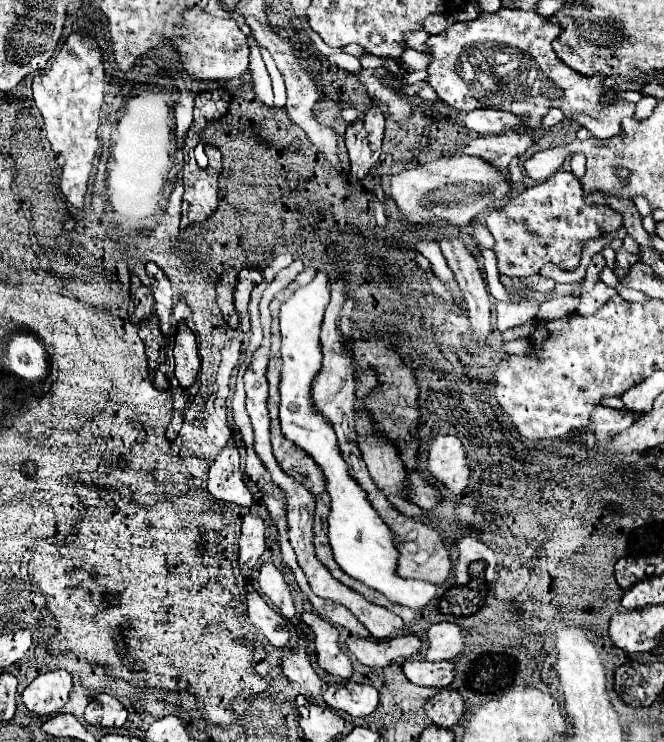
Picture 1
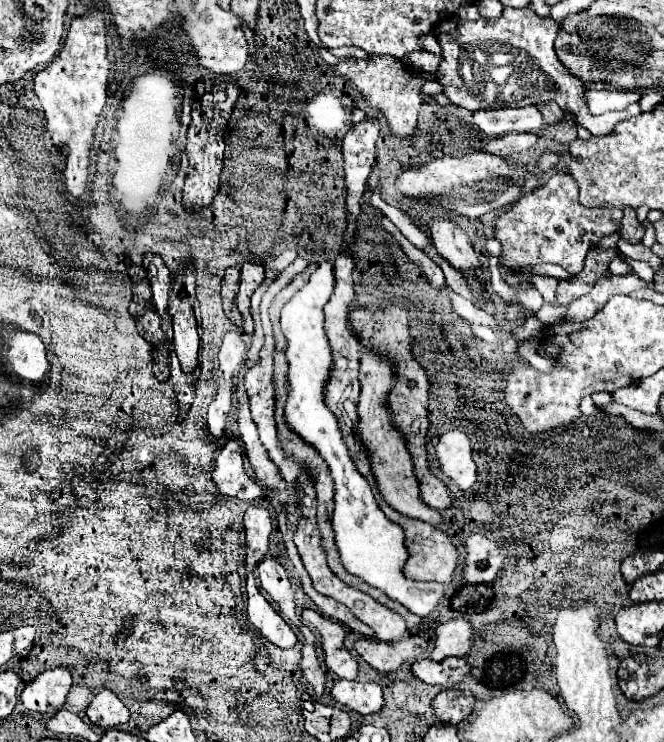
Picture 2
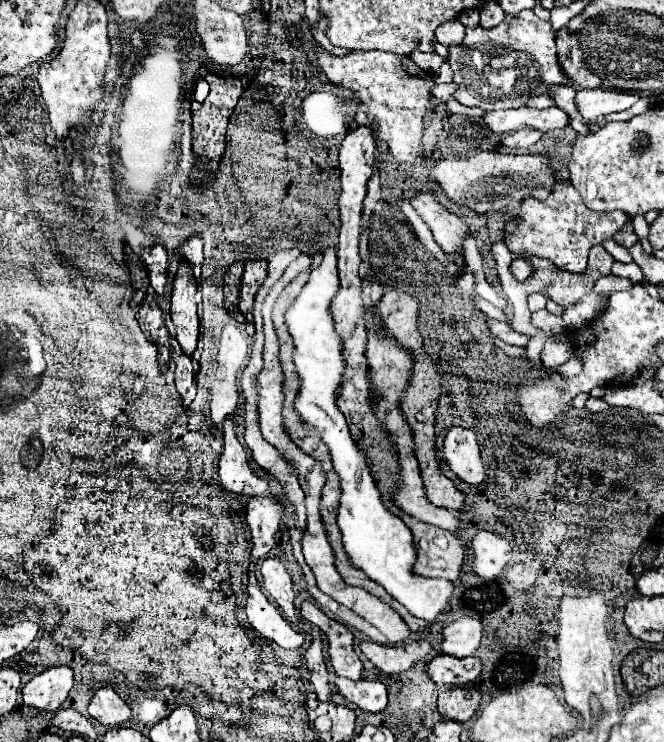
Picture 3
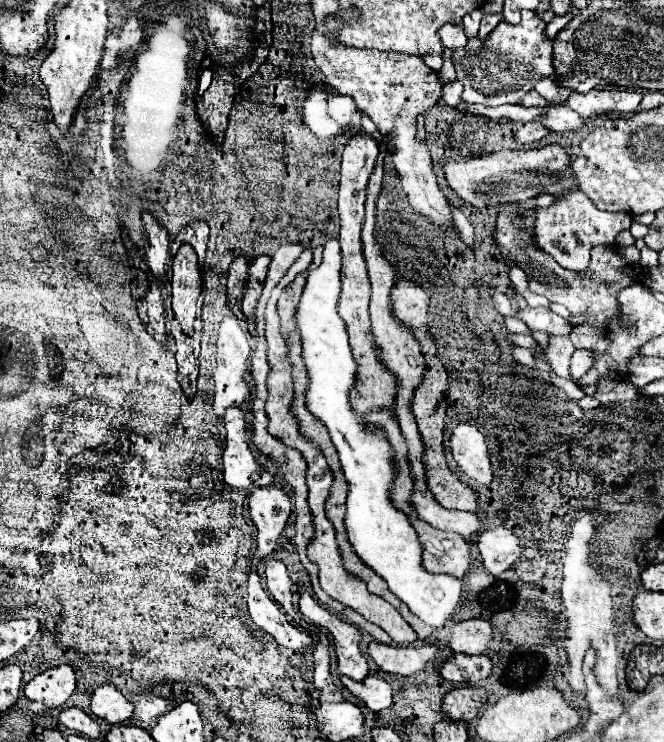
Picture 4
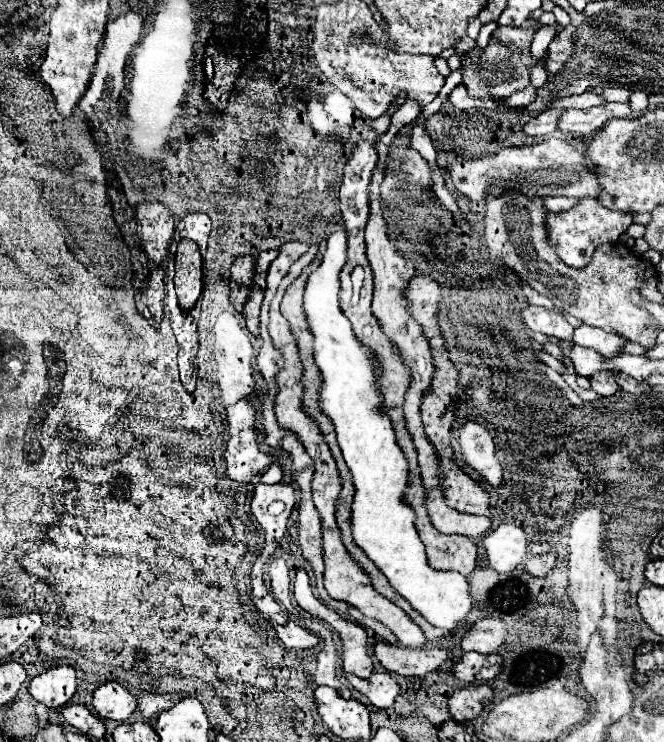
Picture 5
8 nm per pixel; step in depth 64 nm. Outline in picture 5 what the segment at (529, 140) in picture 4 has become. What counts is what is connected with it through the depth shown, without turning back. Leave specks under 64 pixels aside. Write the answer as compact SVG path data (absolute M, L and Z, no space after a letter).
M546 110L546 112L540 112L536 118L532 118L532 120L522 128L522 132L524 132L526 136L532 136L532 138L552 136L554 130L558 128L558 126L556 126L556 120L558 120L560 114L562 114L562 110Z

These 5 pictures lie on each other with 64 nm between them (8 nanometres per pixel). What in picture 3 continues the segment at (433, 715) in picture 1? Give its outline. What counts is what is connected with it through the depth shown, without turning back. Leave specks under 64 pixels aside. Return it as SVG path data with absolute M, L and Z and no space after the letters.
M452 688L438 696L438 712L444 720L466 722L474 716L482 694L476 688Z

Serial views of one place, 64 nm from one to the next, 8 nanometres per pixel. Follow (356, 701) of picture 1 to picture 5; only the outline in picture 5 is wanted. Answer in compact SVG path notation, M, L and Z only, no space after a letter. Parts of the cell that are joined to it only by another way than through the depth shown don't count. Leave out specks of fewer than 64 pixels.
M376 672L366 680L360 680L358 676L346 674L346 680L352 684L354 690L362 692L374 708L380 708L380 710L390 708L400 692L400 684L390 674Z

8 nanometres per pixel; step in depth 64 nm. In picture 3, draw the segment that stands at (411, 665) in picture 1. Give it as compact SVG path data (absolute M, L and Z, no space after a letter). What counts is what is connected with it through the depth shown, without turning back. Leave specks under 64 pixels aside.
M436 656L424 666L424 672L436 684L464 686L476 680L476 674L480 674L482 668L481 660L476 657Z

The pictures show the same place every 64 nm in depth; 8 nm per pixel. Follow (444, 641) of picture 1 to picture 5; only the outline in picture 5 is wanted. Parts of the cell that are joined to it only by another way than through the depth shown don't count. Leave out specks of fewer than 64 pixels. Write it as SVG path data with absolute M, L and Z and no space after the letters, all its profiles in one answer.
M496 618L476 620L462 634L460 648L464 652L474 650L480 654L494 654L504 644L506 636L508 636L508 632L506 632L506 626L502 620L496 620Z

